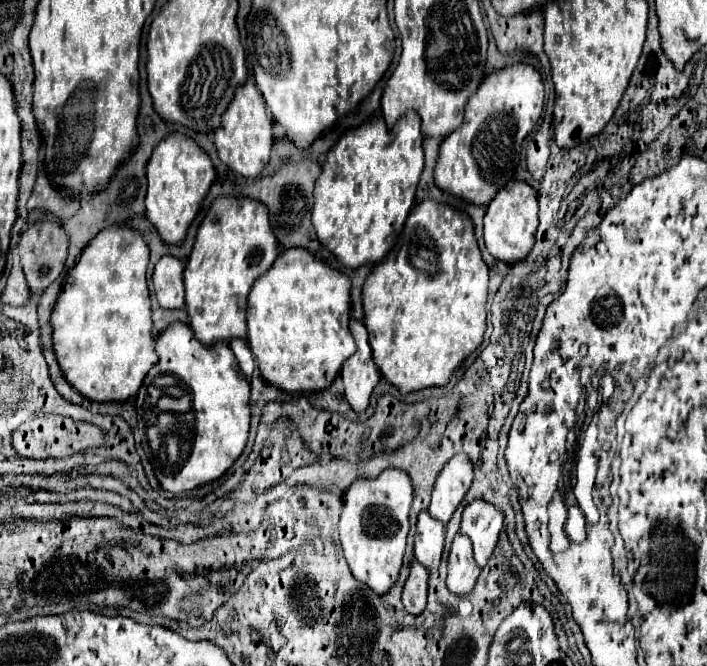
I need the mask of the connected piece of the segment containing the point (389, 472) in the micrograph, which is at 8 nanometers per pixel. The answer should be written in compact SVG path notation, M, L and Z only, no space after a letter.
M386 469L378 479L356 479L344 495L340 517L340 543L350 571L372 593L384 595L398 581L406 537L410 531L412 483L404 469Z

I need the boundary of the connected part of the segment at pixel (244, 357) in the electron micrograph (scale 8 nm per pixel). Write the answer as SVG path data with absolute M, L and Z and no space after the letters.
M236 339L236 341L230 341L230 349L234 351L234 355L238 359L238 365L244 371L244 375L250 377L252 371L256 369L256 363L254 363L254 355L252 355L248 343L244 339Z

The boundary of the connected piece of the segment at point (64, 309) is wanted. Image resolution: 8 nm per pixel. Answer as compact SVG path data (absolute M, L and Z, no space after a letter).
M106 229L84 249L84 255L76 267L68 273L62 293L52 311L54 327L54 351L62 367L62 373L70 387L80 395L96 403L122 403L134 397L146 377L146 373L158 363L152 337L150 319L150 297L146 285L148 267L148 247L138 233L132 229Z

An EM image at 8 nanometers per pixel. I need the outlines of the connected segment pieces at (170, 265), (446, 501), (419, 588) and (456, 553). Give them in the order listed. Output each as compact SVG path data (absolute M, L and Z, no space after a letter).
M162 257L156 263L152 283L156 299L164 309L182 309L184 307L184 261L176 257Z
M458 453L454 455L444 469L440 471L436 483L434 483L434 491L432 491L432 503L430 503L430 513L438 519L448 523L450 517L454 515L456 507L460 505L460 501L464 499L466 491L472 485L472 463L468 459L468 455Z
M414 561L410 567L410 577L404 587L402 603L408 613L420 615L426 607L426 597L428 597L428 571L424 569L422 563Z
M458 533L452 543L452 551L448 559L446 585L456 595L468 595L474 589L478 575L480 575L480 569L472 555L472 541L468 535Z

